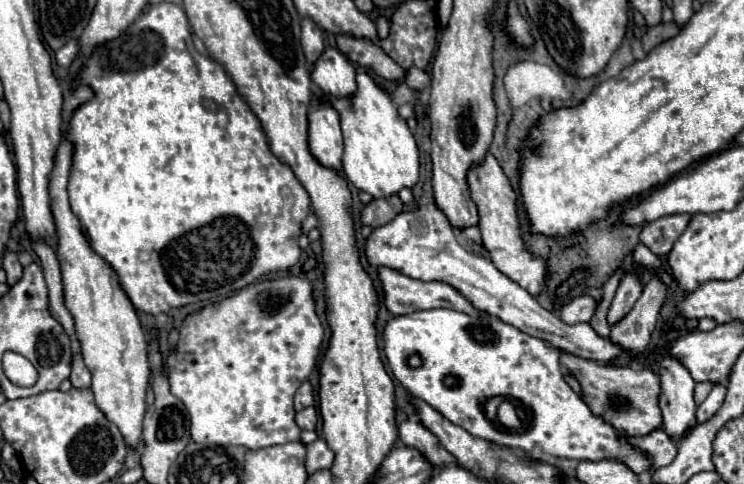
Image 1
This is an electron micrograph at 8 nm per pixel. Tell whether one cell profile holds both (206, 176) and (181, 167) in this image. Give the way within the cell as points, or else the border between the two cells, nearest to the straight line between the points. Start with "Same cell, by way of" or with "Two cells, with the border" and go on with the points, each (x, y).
Same cell, by way of (193, 173)

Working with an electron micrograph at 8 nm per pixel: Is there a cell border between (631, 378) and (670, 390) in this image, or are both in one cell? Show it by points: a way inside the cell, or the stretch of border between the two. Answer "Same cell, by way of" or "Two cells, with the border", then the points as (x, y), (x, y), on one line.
Two cells, with the border (658, 372), (661, 378), (660, 406), (664, 421), (662, 428)

